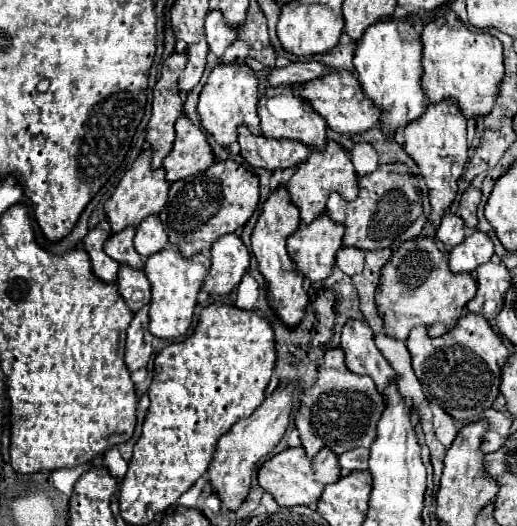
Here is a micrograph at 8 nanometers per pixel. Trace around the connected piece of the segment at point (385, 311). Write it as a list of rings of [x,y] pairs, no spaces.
[[[413,237],[401,247],[397,247],[389,259],[389,263],[381,269],[381,283],[377,289],[377,309],[385,323],[385,333],[395,339],[407,339],[409,331],[417,325],[429,325],[429,335],[441,335],[465,313],[465,305],[473,299],[477,291],[477,283],[471,273],[453,273],[449,269],[449,251],[441,249],[437,239],[429,237]]]

